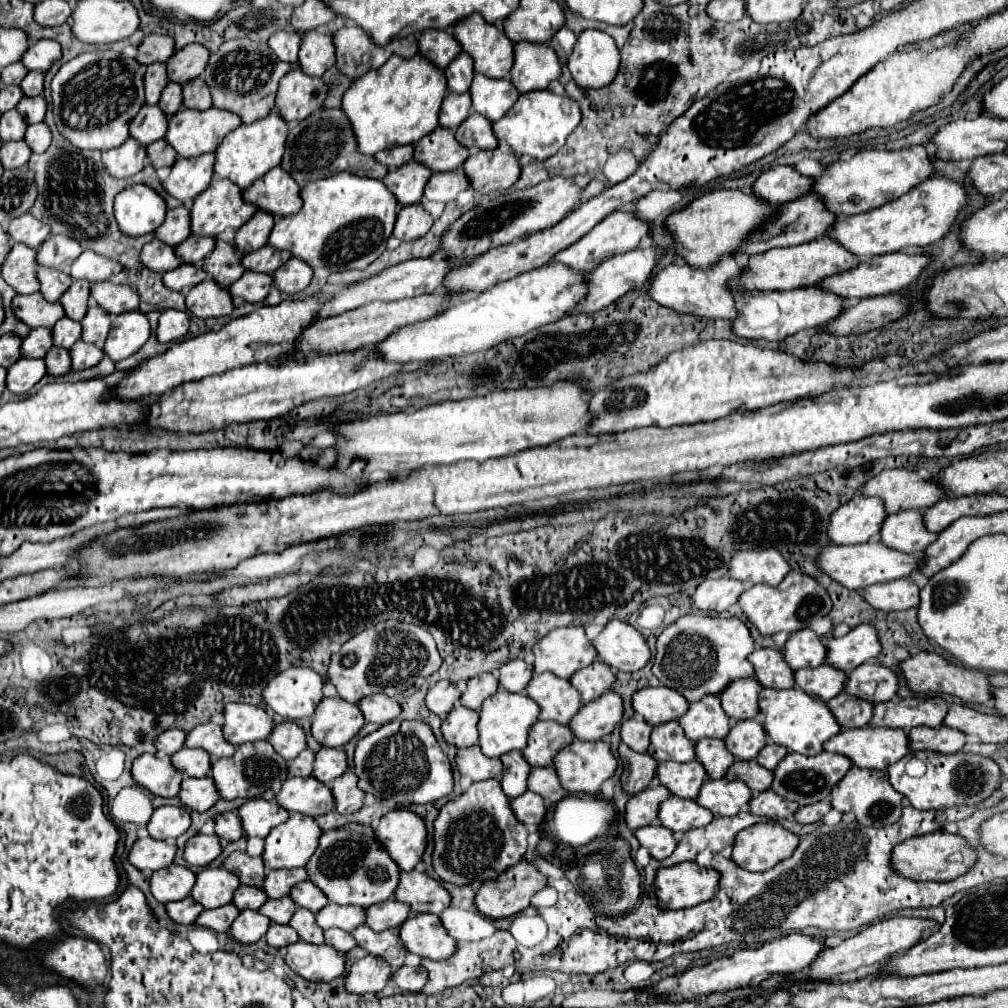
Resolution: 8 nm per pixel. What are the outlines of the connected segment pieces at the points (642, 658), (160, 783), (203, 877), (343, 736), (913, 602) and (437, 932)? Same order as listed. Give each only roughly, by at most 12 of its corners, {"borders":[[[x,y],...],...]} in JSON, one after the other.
{"borders":[[[610,620],[592,642],[620,672],[638,672],[652,658],[632,624]],[[142,754],[134,760],[138,786],[166,798],[176,796],[182,774],[170,756]],[[204,868],[192,898],[204,908],[232,902],[238,876],[226,868]],[[324,698],[312,736],[342,748],[366,724],[358,704]],[[912,578],[864,588],[878,610],[918,606],[920,588]],[[436,914],[410,916],[400,928],[408,952],[444,960],[456,940]]]}

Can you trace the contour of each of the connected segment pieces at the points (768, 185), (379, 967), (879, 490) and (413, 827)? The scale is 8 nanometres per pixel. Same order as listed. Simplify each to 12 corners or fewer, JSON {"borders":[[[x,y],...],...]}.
{"borders":[[[772,166],[752,194],[778,206],[808,194],[812,180],[790,166]],[[378,956],[356,960],[344,980],[354,994],[386,988],[394,970]],[[884,470],[862,486],[886,512],[924,510],[946,490],[912,470]],[[412,810],[388,812],[376,838],[400,870],[426,850],[426,822]]]}

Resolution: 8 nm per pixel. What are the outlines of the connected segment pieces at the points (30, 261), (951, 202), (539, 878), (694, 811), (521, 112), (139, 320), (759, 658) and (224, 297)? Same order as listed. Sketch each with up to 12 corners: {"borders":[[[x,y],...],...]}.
{"borders":[[[14,244],[2,278],[18,294],[38,292],[34,248]],[[940,176],[826,236],[858,258],[940,240],[966,190]],[[522,858],[486,880],[476,906],[506,918],[530,906],[546,876]],[[670,796],[658,820],[680,832],[710,824],[714,814],[696,800]],[[550,90],[522,94],[494,122],[500,142],[536,160],[554,156],[582,120]],[[142,312],[114,316],[104,354],[116,362],[146,344],[150,322]],[[782,650],[750,654],[764,688],[792,688],[794,670]],[[208,278],[186,294],[194,316],[220,318],[234,310],[228,288]]]}

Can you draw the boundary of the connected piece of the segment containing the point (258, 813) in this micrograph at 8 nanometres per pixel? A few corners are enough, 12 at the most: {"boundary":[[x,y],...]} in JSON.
{"boundary":[[248,800],[240,810],[246,836],[266,838],[290,812],[274,800]]}

